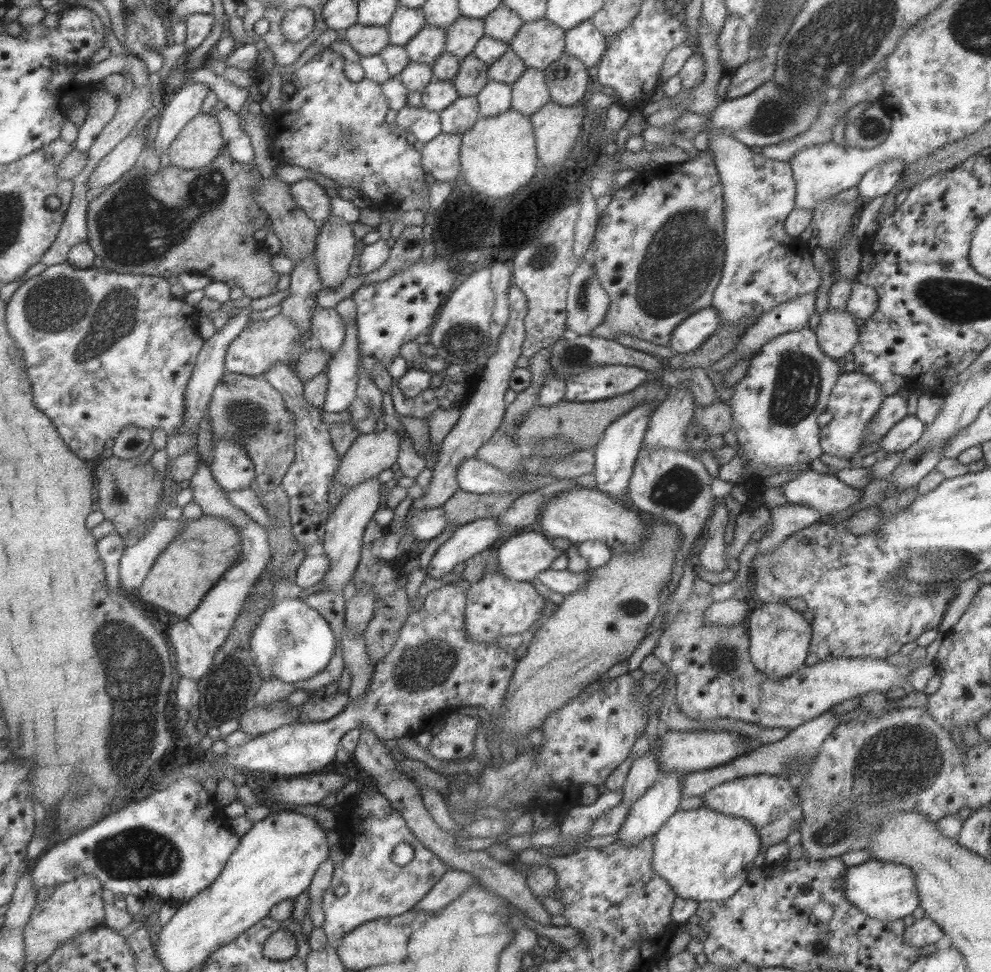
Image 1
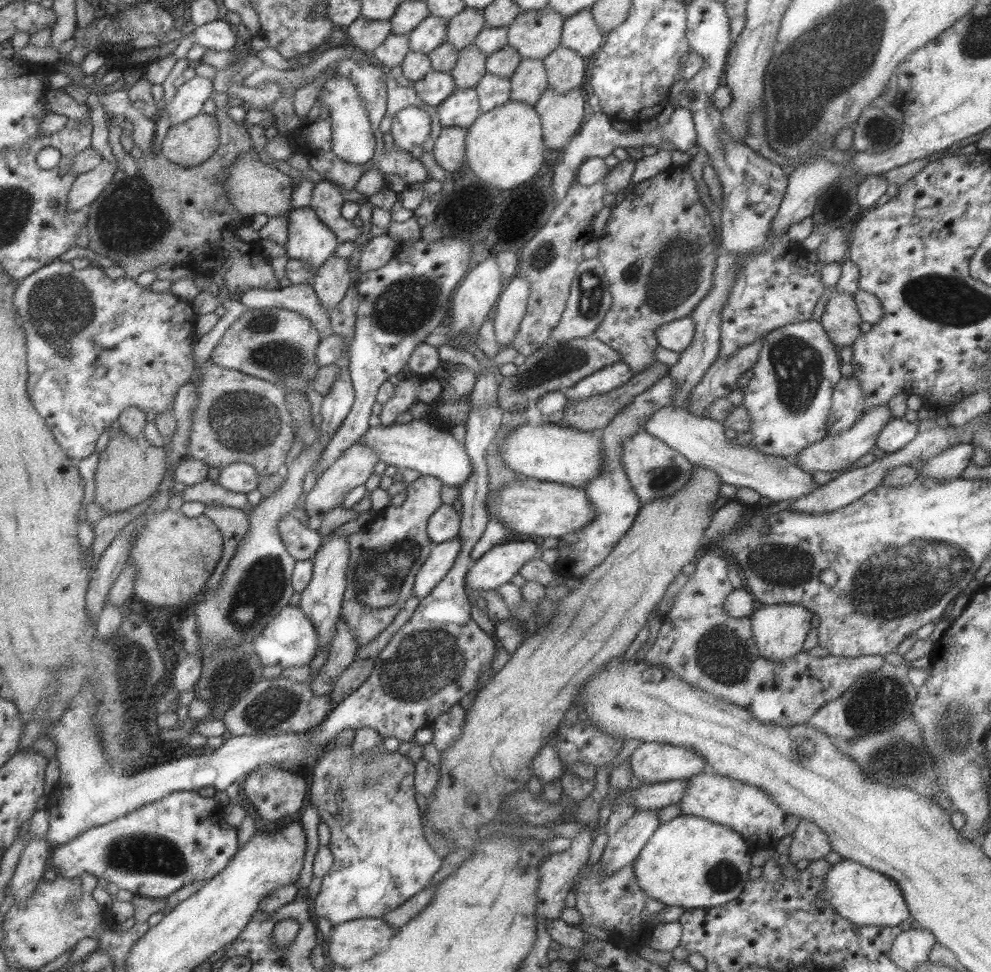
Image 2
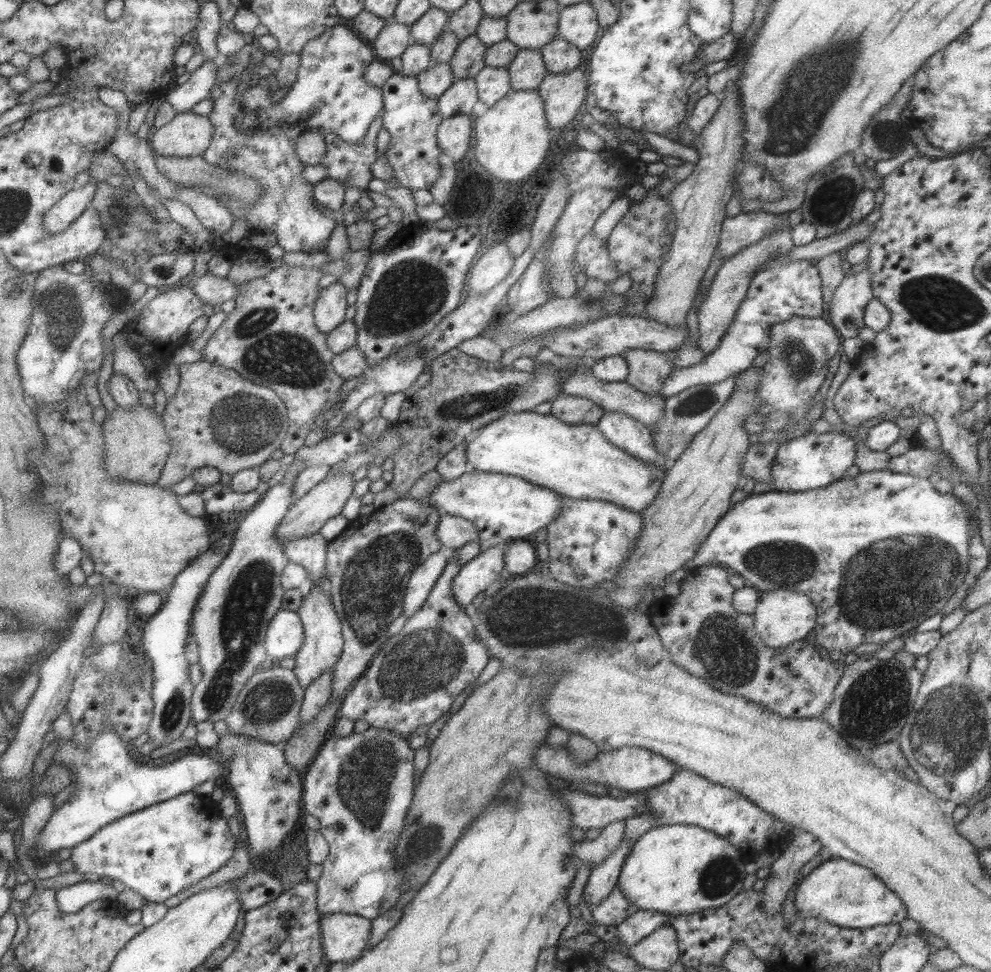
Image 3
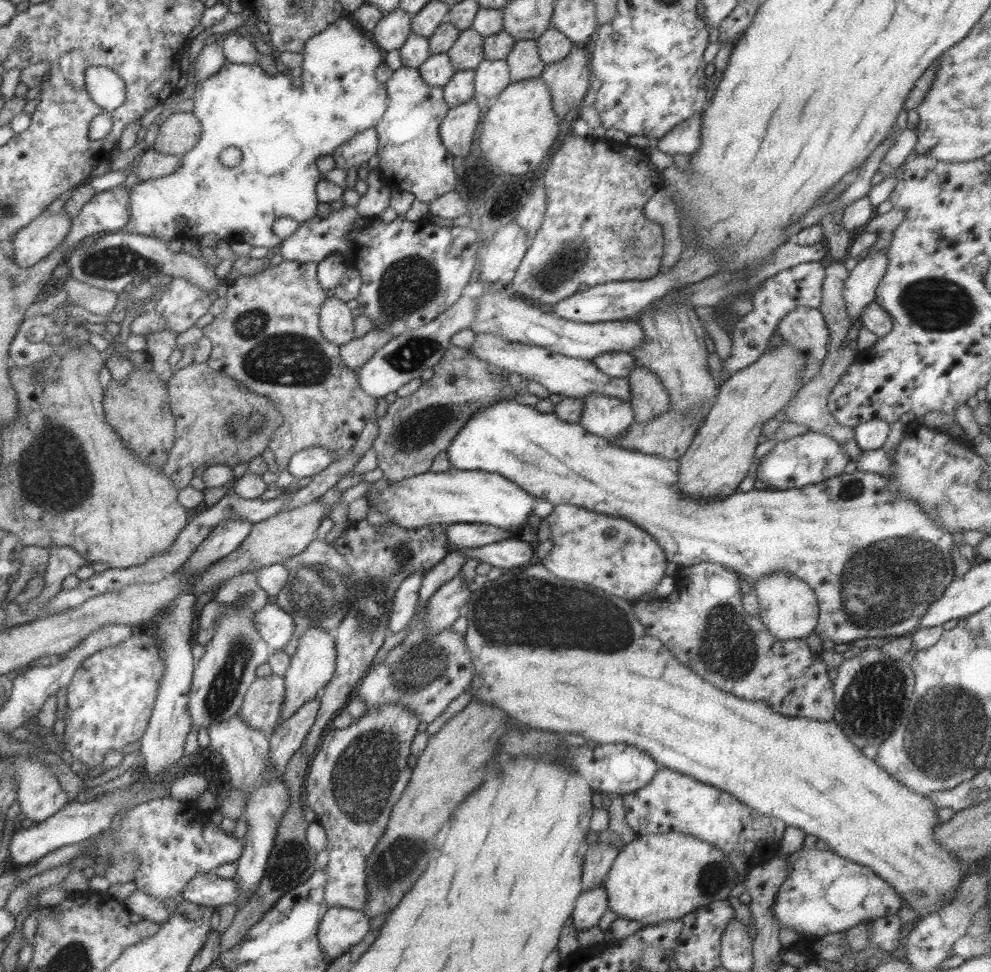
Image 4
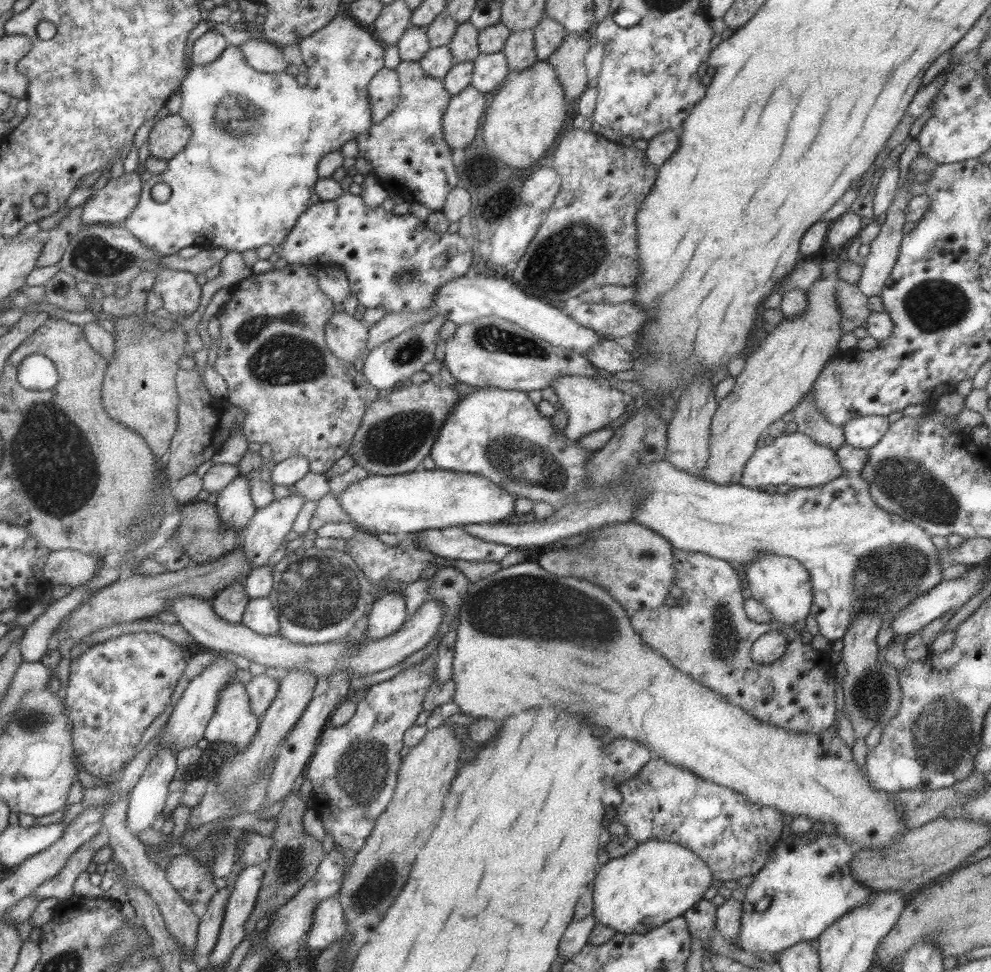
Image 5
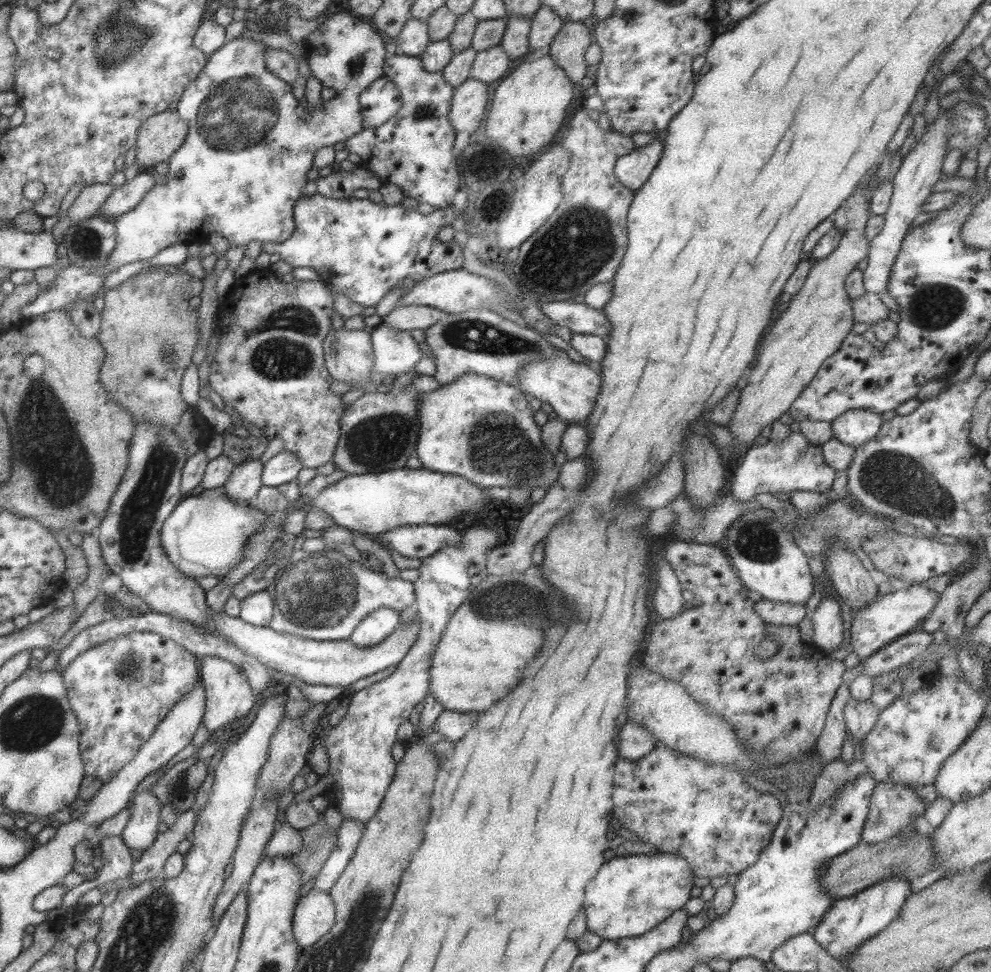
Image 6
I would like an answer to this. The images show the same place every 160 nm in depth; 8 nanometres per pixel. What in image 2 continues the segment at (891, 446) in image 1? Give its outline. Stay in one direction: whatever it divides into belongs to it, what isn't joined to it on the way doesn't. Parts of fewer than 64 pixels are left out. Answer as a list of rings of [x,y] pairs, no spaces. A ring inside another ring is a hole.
[[[891,418],[877,435],[875,446],[883,452],[895,452],[905,446],[916,434],[919,421],[907,422],[902,418]]]

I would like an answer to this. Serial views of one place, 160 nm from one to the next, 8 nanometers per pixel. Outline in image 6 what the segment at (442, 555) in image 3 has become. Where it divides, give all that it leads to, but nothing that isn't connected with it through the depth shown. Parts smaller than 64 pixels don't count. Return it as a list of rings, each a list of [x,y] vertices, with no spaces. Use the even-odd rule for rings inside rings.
[[[384,606],[370,612],[349,636],[349,643],[365,648],[379,644],[400,624],[400,612]]]

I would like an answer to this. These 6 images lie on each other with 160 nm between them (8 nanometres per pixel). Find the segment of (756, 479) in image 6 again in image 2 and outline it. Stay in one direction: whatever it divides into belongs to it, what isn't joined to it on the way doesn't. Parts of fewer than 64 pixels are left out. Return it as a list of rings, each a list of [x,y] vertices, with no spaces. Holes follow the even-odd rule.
[[[880,404],[870,408],[867,412],[863,412],[857,423],[853,423],[848,430],[841,431],[840,433],[825,435],[823,438],[804,446],[795,456],[792,462],[801,470],[813,474],[814,472],[837,472],[837,470],[844,470],[853,462],[857,462],[863,454],[875,446],[877,435],[884,424],[893,418],[887,407],[887,404]]]

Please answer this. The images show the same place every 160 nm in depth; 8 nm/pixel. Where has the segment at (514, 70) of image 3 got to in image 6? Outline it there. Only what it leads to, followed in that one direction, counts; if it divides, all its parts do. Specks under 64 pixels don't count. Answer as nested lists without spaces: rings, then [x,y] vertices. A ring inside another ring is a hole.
[[[524,16],[506,18],[504,33],[502,34],[499,45],[511,60],[521,58],[529,50],[529,29],[530,19]]]

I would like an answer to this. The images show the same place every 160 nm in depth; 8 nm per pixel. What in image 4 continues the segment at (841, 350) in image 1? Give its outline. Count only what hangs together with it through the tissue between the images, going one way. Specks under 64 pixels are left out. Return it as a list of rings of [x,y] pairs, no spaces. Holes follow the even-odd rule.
[[[869,249],[848,272],[842,295],[852,323],[859,317],[863,308],[875,301],[876,289],[886,271],[887,263],[885,249]]]

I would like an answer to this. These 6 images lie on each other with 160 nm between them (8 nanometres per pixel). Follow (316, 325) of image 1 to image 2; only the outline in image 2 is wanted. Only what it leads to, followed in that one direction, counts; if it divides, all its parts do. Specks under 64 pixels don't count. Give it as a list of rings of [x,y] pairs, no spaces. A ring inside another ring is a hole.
[[[308,283],[289,284],[279,289],[250,288],[240,292],[239,302],[249,310],[263,307],[286,308],[306,316],[320,336],[329,331],[329,312],[318,303],[313,287]]]

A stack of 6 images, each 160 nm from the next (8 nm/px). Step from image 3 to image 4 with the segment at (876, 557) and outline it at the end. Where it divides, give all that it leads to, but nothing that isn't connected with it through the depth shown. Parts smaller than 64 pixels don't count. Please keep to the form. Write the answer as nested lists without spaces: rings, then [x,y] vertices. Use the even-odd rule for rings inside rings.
[[[501,399],[497,402],[481,407],[474,412],[465,424],[451,439],[449,446],[444,450],[451,467],[457,470],[493,472],[513,481],[529,496],[536,500],[545,500],[552,505],[573,504],[579,508],[589,509],[593,512],[617,516],[636,524],[645,532],[648,532],[661,545],[667,561],[672,561],[677,566],[690,566],[701,562],[721,564],[721,567],[733,573],[739,573],[753,580],[759,580],[761,576],[783,572],[795,576],[797,580],[805,582],[815,594],[818,606],[817,625],[814,632],[822,638],[828,638],[833,643],[850,643],[857,638],[883,638],[885,636],[908,636],[920,628],[919,621],[926,608],[941,597],[947,586],[954,580],[953,562],[951,557],[952,533],[945,532],[934,524],[922,511],[920,504],[914,498],[902,496],[898,490],[888,486],[886,475],[872,472],[851,470],[843,472],[839,476],[828,478],[815,484],[808,484],[792,489],[751,489],[743,492],[737,490],[724,497],[716,499],[701,499],[682,495],[678,487],[678,459],[666,459],[654,454],[643,454],[635,450],[621,448],[600,436],[588,434],[578,422],[563,422],[557,418],[554,412],[544,413],[535,410],[535,407],[519,404],[514,399]]]

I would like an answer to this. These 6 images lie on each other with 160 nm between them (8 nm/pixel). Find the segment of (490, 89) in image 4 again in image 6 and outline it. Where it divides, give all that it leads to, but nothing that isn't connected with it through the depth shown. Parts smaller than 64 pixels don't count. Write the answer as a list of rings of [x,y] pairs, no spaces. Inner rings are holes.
[[[500,45],[476,51],[470,77],[479,80],[483,84],[499,80],[505,77],[505,72],[509,68],[510,58]]]

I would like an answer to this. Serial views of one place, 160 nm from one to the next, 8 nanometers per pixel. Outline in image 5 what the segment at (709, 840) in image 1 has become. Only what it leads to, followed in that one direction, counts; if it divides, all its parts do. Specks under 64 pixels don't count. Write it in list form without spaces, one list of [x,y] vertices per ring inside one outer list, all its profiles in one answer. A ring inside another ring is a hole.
[[[648,840],[637,843],[629,853],[609,859],[599,867],[592,879],[592,915],[596,924],[604,924],[623,934],[649,932],[665,921],[681,916],[702,898],[709,887],[712,874],[705,861],[695,856],[688,848],[673,842]]]

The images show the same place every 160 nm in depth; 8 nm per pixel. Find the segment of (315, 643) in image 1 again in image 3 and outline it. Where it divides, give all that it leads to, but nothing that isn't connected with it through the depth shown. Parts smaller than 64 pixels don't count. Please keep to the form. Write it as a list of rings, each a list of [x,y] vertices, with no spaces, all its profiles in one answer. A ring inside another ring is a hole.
[[[279,609],[269,620],[264,645],[271,660],[295,656],[303,642],[303,628],[297,612]]]

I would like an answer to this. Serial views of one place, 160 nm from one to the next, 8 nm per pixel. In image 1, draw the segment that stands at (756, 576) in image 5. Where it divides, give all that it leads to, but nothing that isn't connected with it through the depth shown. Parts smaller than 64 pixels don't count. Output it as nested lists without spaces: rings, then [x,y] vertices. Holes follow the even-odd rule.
[[[753,604],[746,619],[750,638],[748,653],[757,670],[781,678],[803,666],[812,636],[812,626],[786,604]]]

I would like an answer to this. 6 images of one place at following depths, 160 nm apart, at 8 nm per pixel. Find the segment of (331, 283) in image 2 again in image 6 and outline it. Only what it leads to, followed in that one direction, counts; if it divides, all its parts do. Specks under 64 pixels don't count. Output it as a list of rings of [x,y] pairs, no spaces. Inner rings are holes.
[[[339,328],[335,331],[330,329],[329,334],[323,339],[322,349],[324,355],[325,368],[332,380],[337,382],[348,382],[351,388],[365,389],[371,392],[373,386],[370,384],[373,366],[372,341],[370,340],[369,329],[348,330]]]

